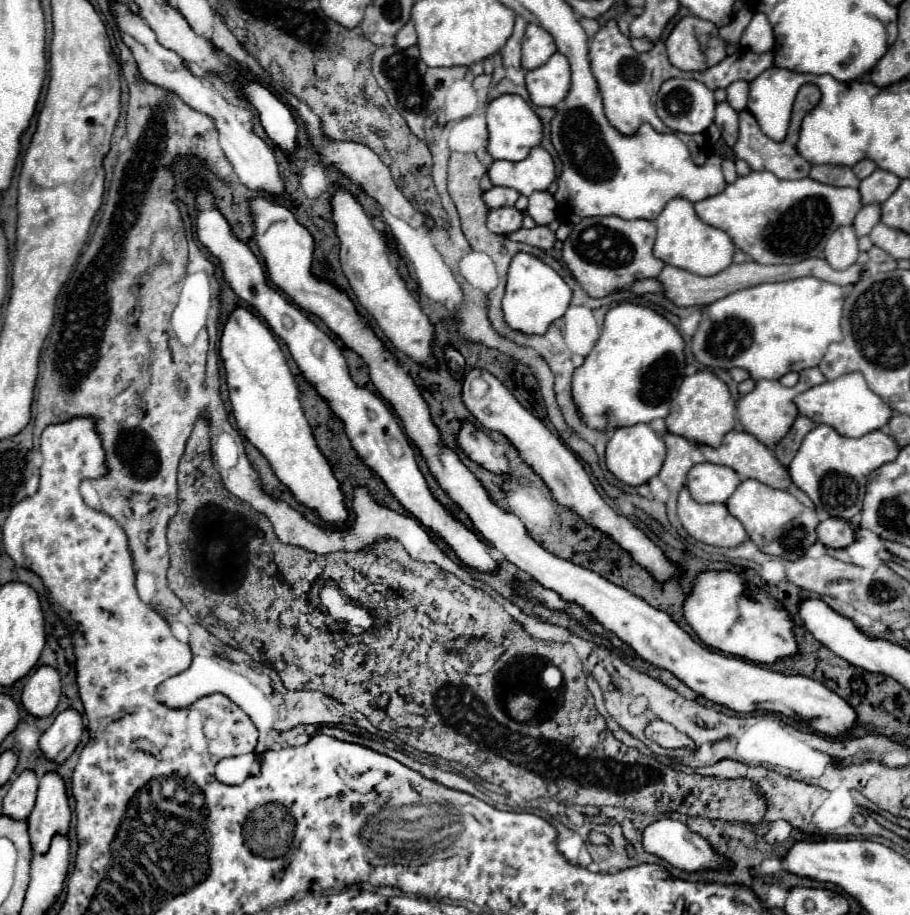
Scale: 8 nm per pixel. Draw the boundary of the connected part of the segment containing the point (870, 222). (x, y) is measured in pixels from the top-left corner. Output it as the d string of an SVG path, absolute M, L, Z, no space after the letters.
M864 205L854 219L854 229L858 237L870 233L870 229L880 221L880 205Z

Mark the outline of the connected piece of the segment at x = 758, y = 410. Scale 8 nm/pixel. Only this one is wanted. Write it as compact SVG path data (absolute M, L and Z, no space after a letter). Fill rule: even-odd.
M812 367L812 369L804 369L800 373L800 381L794 385L794 387L784 387L780 385L778 381L768 381L768 379L762 379L756 383L756 387L746 393L738 403L736 403L736 417L740 421L740 425L744 427L746 433L752 433L762 445L766 445L770 451L774 449L774 445L778 445L778 441L782 441L782 437L790 431L790 425L794 423L794 419L798 417L798 410L796 405L792 403L792 399L796 395L800 395L802 391L814 387L814 385L820 385L824 383L824 375L820 373L818 367Z

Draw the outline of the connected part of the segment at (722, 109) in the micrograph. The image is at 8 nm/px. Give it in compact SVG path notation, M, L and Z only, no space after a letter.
M722 101L716 105L716 119L714 123L722 127L722 139L728 147L732 147L738 139L738 113L728 105L728 101Z

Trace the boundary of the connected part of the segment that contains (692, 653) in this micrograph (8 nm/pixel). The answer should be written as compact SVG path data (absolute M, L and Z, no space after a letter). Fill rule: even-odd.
M270 197L252 199L250 209L254 217L254 227L256 227L256 241L266 261L270 281L278 289L288 293L296 301L298 307L318 315L330 327L330 331L334 331L344 341L346 347L356 351L368 363L372 383L382 393L382 397L392 403L394 411L404 421L406 433L420 449L422 457L426 459L430 467L430 473L436 477L440 487L448 493L448 497L468 513L474 527L484 535L484 539L492 547L496 547L510 563L526 571L542 587L556 591L564 601L572 601L584 607L596 621L602 623L604 629L612 631L638 657L646 659L648 663L660 669L674 673L682 683L686 683L692 691L696 691L708 701L720 703L736 713L752 713L752 711L782 713L786 717L792 717L808 725L812 731L828 735L828 737L842 735L854 725L856 711L842 697L830 691L824 683L818 683L802 675L782 675L762 665L750 663L746 659L712 651L710 647L696 643L682 627L678 627L670 619L668 613L650 607L646 601L610 583L602 575L590 569L584 569L580 565L574 565L572 561L560 559L554 553L546 551L542 545L538 545L526 533L526 527L522 525L522 521L516 515L506 513L498 505L494 505L494 501L490 499L482 483L468 471L468 467L460 461L460 457L452 449L446 449L440 443L440 435L438 435L436 425L432 423L428 405L422 399L412 377L404 373L404 369L398 365L394 355L384 349L382 341L356 313L346 293L338 291L334 285L326 281L316 279L310 273L314 239L308 233L308 229L296 221L294 213L288 207L276 203Z

